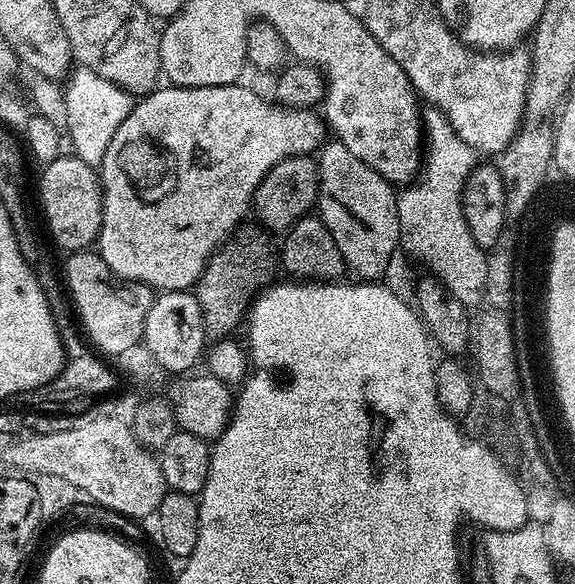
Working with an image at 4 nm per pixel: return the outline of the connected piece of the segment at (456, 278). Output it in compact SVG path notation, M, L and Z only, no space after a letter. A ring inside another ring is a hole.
M425 109L422 121L426 139L422 169L418 180L405 185L396 196L402 242L405 247L408 245L409 252L418 261L425 262L432 269L429 271L460 303L476 308L484 302L488 260L474 236L470 236L462 195L464 185L478 165L478 154L470 148L470 144L466 144L466 140L462 140L462 136L458 136L441 110Z

